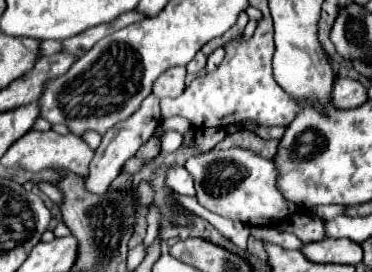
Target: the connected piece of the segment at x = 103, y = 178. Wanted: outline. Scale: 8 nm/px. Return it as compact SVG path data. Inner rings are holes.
M151 94L151 96L147 96L147 98L143 100L141 108L139 108L131 118L127 118L125 122L119 122L117 126L113 126L113 130L109 130L109 132L103 136L103 142L101 142L101 146L95 150L95 156L93 156L91 164L89 164L89 176L87 176L87 180L85 180L85 188L87 188L91 194L105 194L107 188L109 188L109 184L111 184L111 182L117 178L117 174L121 172L123 164L139 150L141 144L145 144L145 142L153 136L153 132L155 132L159 120L161 120L159 100Z

